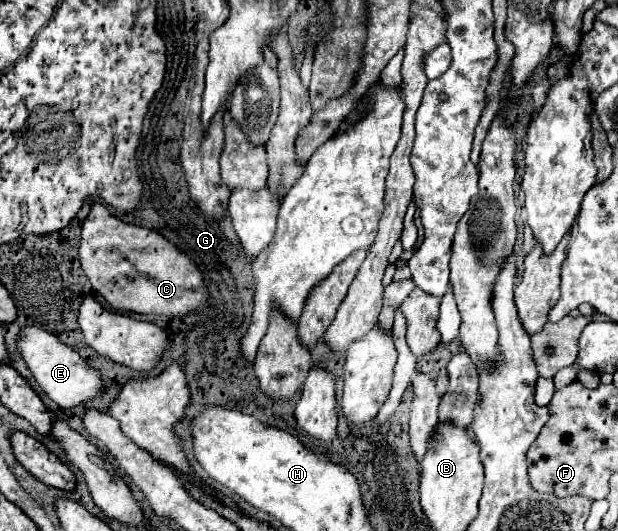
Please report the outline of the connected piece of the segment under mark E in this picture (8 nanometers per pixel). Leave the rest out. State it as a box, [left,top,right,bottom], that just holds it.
[19,328,105,408]

